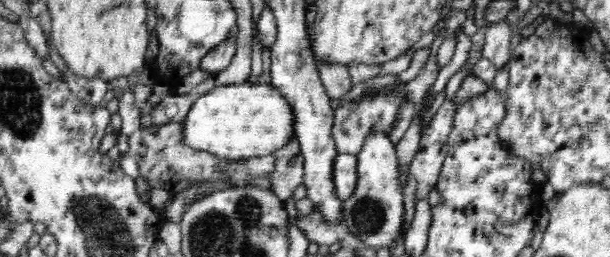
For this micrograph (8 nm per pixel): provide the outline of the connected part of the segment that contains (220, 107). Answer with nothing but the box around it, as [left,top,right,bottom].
[182,84,295,162]

